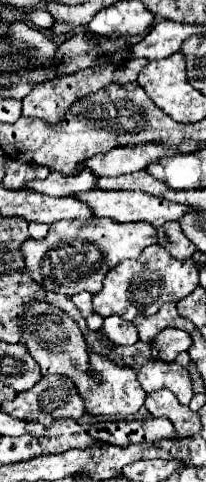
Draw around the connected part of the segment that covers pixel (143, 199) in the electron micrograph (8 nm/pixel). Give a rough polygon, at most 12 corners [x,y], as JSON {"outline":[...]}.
{"outline":[[139,192],[75,194],[115,222],[161,224],[183,218],[187,206]]}

